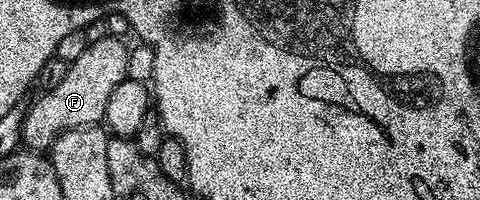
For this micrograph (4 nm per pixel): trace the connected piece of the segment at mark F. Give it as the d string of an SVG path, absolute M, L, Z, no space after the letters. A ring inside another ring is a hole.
M108 35L105 39L93 38L86 50L68 64L66 77L49 91L43 92L36 104L27 108L24 118L22 143L33 153L44 153L53 141L72 127L90 127L104 119L110 95L129 74L128 47L120 39Z

